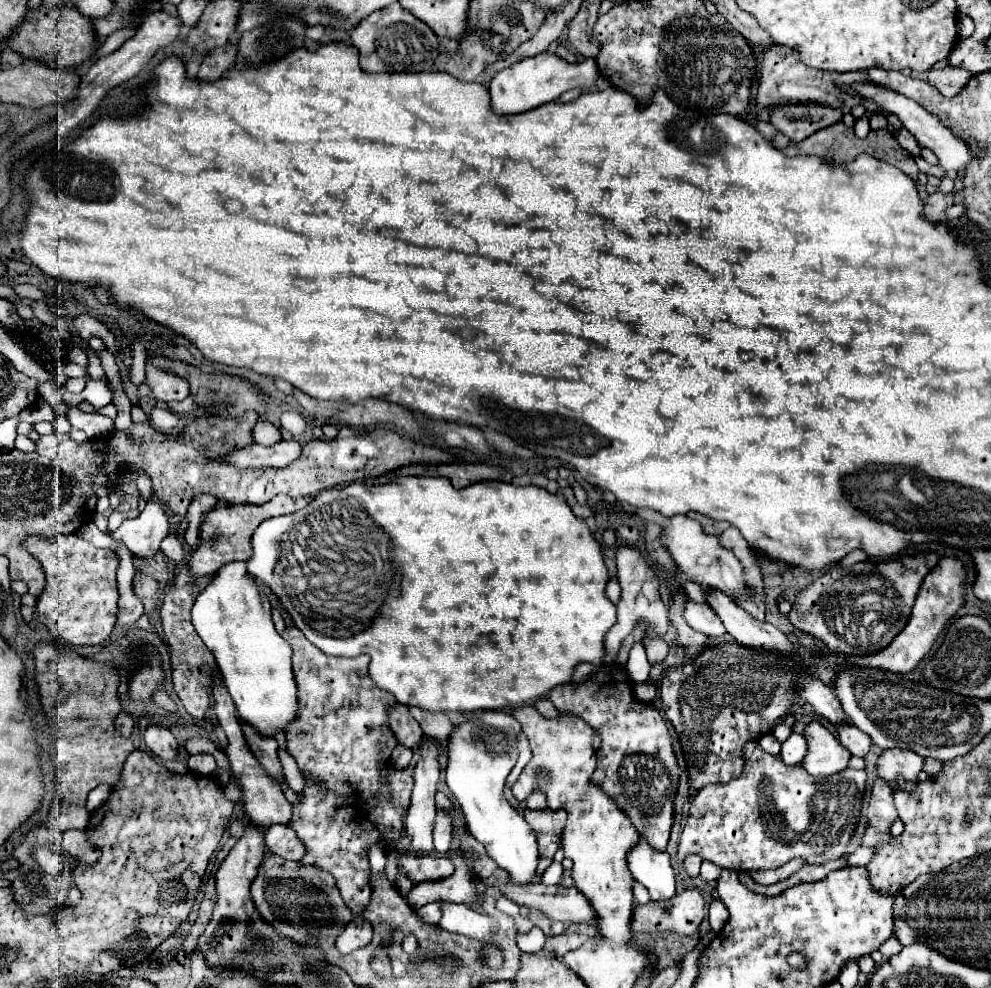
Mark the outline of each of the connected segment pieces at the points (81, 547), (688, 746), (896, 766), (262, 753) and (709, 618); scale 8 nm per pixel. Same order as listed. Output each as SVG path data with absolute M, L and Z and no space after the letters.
M63 535L53 539L29 537L25 541L25 547L33 553L33 557L39 559L47 575L47 585L37 601L37 613L39 613L39 621L51 631L53 639L71 645L99 645L101 641L105 641L113 631L115 613L117 613L117 597L119 597L115 583L115 571L119 565L117 555L109 549L97 549L85 539L75 535Z
M737 641L711 645L703 649L693 661L689 659L677 667L667 669L661 679L661 703L667 719L679 735L679 743L687 761L691 789L689 797L709 783L729 783L743 773L745 743L757 741L761 735L771 733L775 723L789 713L793 699L797 697L797 669L799 665L791 659L787 663L787 659L781 659L781 655L775 657L775 653L763 653L763 649L745 647Z
M885 749L877 759L877 773L887 783L895 781L897 775L903 775L907 781L917 779L923 769L923 757L905 749Z
M241 721L241 729L243 729L243 735L245 735L245 741L249 743L251 751L255 753L257 761L267 769L267 773L271 773L271 777L275 777L279 783L281 783L281 763L279 763L279 757L277 757L277 739L275 737L263 737L255 731L253 725L249 723L243 723Z
M689 599L685 603L683 617L691 629L695 629L707 637L723 637L725 635L723 623L719 621L719 617L715 617L715 613L711 613L711 607L707 603L695 603Z

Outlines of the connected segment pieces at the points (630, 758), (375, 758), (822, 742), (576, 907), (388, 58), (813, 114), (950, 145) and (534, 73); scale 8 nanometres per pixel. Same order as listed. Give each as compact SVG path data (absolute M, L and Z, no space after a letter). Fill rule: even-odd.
M619 663L601 665L583 683L559 685L547 697L559 711L581 717L599 733L601 749L597 753L593 781L617 801L639 835L647 837L649 845L665 849L673 825L673 797L679 783L679 767L669 729L659 711L651 703L641 703L633 697L629 673Z
M287 627L281 633L293 647L293 675L299 691L299 713L295 721L287 727L287 751L297 761L301 773L305 775L305 787L299 793L301 801L293 803L293 817L289 827L297 833L297 837L305 843L305 855L299 859L299 865L317 867L321 871L327 871L335 877L337 889L349 907L349 911L355 915L345 925L343 933L337 937L337 949L341 953L351 953L355 949L361 949L363 945L371 943L371 921L363 917L363 911L367 909L371 901L371 885L369 885L369 849L379 847L385 853L393 851L397 847L397 841L403 835L405 829L405 811L409 807L411 791L413 791L413 777L405 771L387 771L391 751L395 749L397 741L387 725L387 707L395 703L395 697L391 693L377 689L367 673L369 657L359 655L353 659L347 657L331 657L319 651L315 645L311 645L305 635L295 627ZM383 787L389 793L389 801L381 799Z
M811 721L803 737L807 739L807 755L801 761L801 767L813 777L829 777L831 773L839 773L847 769L849 753L839 745L833 733L823 727L819 721Z
M503 879L503 897L515 901L519 907L531 907L543 911L551 921L561 923L579 923L595 919L595 911L591 903L585 899L581 891L575 887L549 887L541 881L533 881L531 885L519 885Z
M399 3L373 11L351 31L351 45L359 49L359 65L367 73L421 73L439 57L439 39L431 29Z
M787 103L771 107L769 121L789 139L803 141L815 131L841 121L841 109L817 103Z
M859 83L859 85L855 85L855 91L857 91L861 97L867 97L867 99L877 101L877 103L883 107L883 111L895 113L895 115L903 121L905 129L907 129L923 147L929 147L929 149L937 155L939 165L941 165L945 171L949 171L949 169L965 171L967 165L973 161L973 151L971 151L969 143L963 141L963 139L959 139L959 137L955 137L953 131L951 131L947 125L943 125L943 121L941 121L937 115L933 115L933 113L929 113L927 109L923 109L917 101L911 101L909 97L903 97L903 95L897 93L897 91L891 91L891 89L887 89L887 87L877 87L877 85L871 85L871 83Z
M539 53L535 57L523 59L515 63L509 69L499 71L491 83L487 85L489 95L491 95L491 109L497 115L517 115L525 113L529 109L535 109L539 105L555 101L561 93L569 89L591 89L595 87L599 79L599 71L595 65L595 59L585 59L583 63L567 63L559 59L557 55L549 53Z

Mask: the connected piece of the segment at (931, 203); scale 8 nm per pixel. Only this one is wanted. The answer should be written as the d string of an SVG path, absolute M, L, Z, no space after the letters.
M921 193L923 201L925 201L925 217L929 221L945 221L945 211L947 207L953 205L953 193L933 193L933 195L927 195L927 193Z

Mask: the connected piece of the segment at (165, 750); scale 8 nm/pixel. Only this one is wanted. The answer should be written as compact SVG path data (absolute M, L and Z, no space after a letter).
M149 725L145 729L145 743L155 757L161 757L165 761L171 761L179 755L179 743L177 743L175 735L171 733L171 729L167 729L167 727Z

